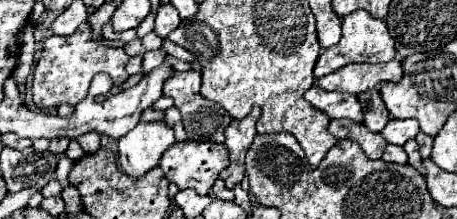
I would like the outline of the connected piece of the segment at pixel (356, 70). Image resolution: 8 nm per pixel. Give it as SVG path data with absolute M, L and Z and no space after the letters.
M395 58L387 64L349 64L331 76L323 76L323 80L315 80L315 84L323 90L361 94L377 88L381 82L399 82L401 78L403 62Z

